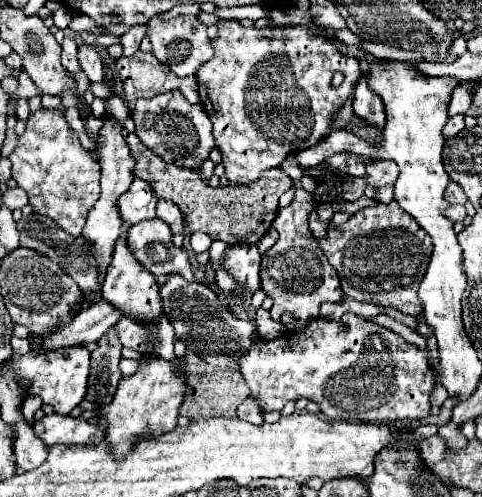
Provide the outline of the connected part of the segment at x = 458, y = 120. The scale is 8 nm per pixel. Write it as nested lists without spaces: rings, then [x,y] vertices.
[[[454,115],[448,119],[448,123],[444,125],[444,137],[450,139],[454,135],[458,135],[464,129],[464,115]]]

